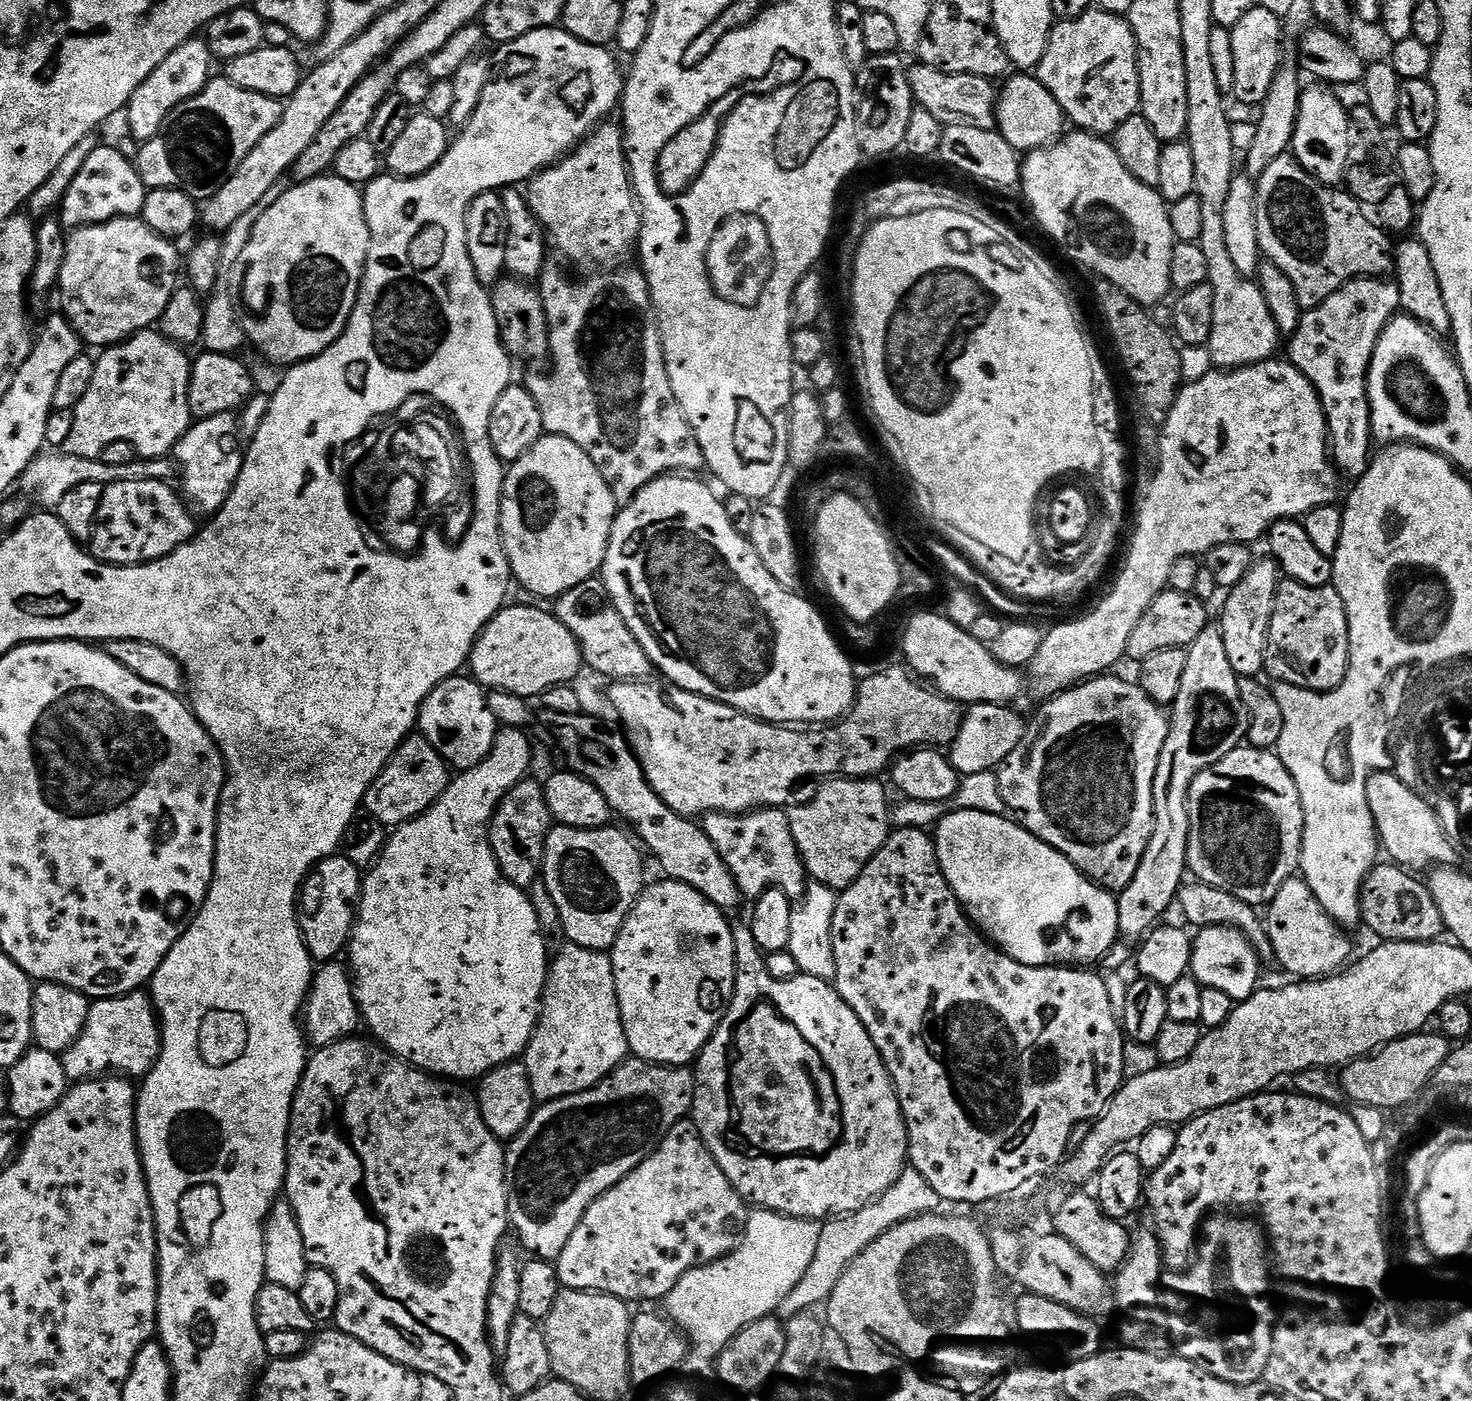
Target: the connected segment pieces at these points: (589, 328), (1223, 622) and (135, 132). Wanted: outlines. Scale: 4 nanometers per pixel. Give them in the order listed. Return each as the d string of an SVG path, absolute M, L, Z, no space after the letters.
M549 263L538 277L538 291L548 319L548 351L552 369L548 376L532 376L526 380L526 387L538 402L538 410L542 410L542 422L545 433L549 436L564 436L570 442L574 442L581 448L588 457L598 466L598 474L610 486L610 494L614 494L614 502L618 506L628 504L643 490L650 482L654 482L659 476L669 474L700 474L705 471L704 455L702 446L698 446L698 438L678 402L678 398L672 389L672 383L666 370L664 361L664 343L660 337L660 319L656 317L656 308L652 304L652 295L648 289L648 279L644 277L643 271L639 267L620 268L617 272L612 270L600 270L597 276L588 276L585 280L571 280L558 265Z
M1271 558L1257 559L1252 569L1238 582L1238 586L1227 589L1224 609L1220 612L1218 623L1222 642L1226 646L1226 655L1230 657L1230 666L1234 666L1236 675L1241 678L1256 678L1265 671L1264 659L1268 656L1268 631L1270 618L1274 614L1276 592L1282 583L1279 564Z
M193 38L178 46L178 50L174 50L174 54L170 54L170 58L166 58L166 62L162 62L162 66L158 66L158 70L154 70L154 74L150 74L150 78L146 78L146 82L142 82L138 90L134 90L126 109L126 117L128 116L128 132L136 142L154 138L154 134L162 130L166 118L179 104L194 98L194 94L208 85L213 75L212 64L214 65L214 57L207 43L203 39Z

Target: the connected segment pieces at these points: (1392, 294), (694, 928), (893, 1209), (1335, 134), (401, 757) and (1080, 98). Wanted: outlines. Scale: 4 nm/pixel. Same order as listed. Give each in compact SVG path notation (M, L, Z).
M1361 278L1349 280L1330 298L1316 308L1309 308L1301 315L1298 330L1287 341L1287 359L1314 385L1324 407L1328 423L1330 455L1337 472L1345 481L1355 482L1366 474L1374 452L1372 438L1372 411L1368 401L1368 371L1378 346L1378 338L1392 317L1401 311L1400 286L1388 278Z
M660 878L657 884L649 883L641 892L639 900L632 907L632 913L624 920L624 925L618 934L616 944L610 949L614 982L616 983L616 993L618 994L618 1006L622 1014L622 1026L628 1039L629 1053L635 1059L644 1060L648 1064L688 1066L699 1057L704 1047L708 1045L708 1039L716 1032L716 1027L720 1025L721 1018L728 1011L728 1003L732 1001L732 995L736 989L736 955L734 954L732 924L728 919L729 917L720 909L715 908L706 897L698 894L698 890L694 890L677 880Z
M908 1166L894 1182L894 1186L890 1186L890 1190L883 1192L874 1202L862 1206L862 1210L852 1212L849 1216L829 1219L820 1229L818 1251L815 1252L806 1274L802 1274L798 1286L794 1286L794 1290L790 1290L786 1298L782 1298L778 1309L779 1319L788 1321L799 1312L816 1310L819 1304L821 1307L831 1298L834 1286L838 1286L842 1274L852 1265L854 1258L858 1258L858 1254L862 1254L862 1250L866 1250L870 1242L878 1242L878 1238L882 1238L886 1230L894 1230L894 1226L910 1218L935 1213L939 1209L936 1207L941 1207L941 1204L938 1190L934 1190L934 1186L930 1186L930 1182L926 1182L926 1178L918 1174L918 1170Z
M1328 86L1305 87L1300 94L1300 113L1294 130L1291 155L1320 183L1336 186L1345 179L1347 170L1347 130L1349 109L1340 105L1333 89Z
M412 734L398 746L396 753L380 771L380 777L372 783L364 796L363 807L381 824L399 826L408 820L415 820L433 804L437 804L449 783L448 763L424 736Z
M1089 10L1073 20L1062 20L1053 23L1052 33L1046 46L1046 54L1042 54L1042 62L1035 68L1034 75L1036 79L1042 82L1042 86L1046 86L1046 90L1050 90L1050 94L1054 94L1054 102L1058 102L1058 106L1062 106L1065 117L1071 123L1073 120L1076 123L1073 125L1081 132L1090 132L1098 136L1107 137L1118 130L1122 122L1140 112L1140 66L1136 58L1136 39L1132 33L1132 27L1129 26L1125 17L1115 16L1109 12L1101 12L1099 10Z

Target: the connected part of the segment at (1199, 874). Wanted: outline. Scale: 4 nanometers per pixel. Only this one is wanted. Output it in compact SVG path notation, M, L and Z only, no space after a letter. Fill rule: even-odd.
M1241 746L1226 754L1222 762L1214 762L1214 766L1202 770L1202 774L1198 774L1190 786L1188 813L1188 872L1196 875L1193 877L1199 883L1226 890L1247 904L1267 906L1280 887L1297 875L1304 833L1304 811L1298 786L1275 751Z

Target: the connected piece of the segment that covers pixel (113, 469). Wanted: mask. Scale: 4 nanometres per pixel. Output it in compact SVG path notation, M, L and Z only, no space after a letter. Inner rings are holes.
M48 452L37 456L36 460L30 464L27 470L20 475L18 485L19 491L24 491L25 497L32 497L41 507L55 509L55 506L70 492L74 487L81 485L82 482L98 482L105 486L114 482L144 482L146 480L171 481L172 477L178 474L177 465L168 458L159 460L146 460L137 458L126 466L106 466L99 460L80 459L68 453Z

